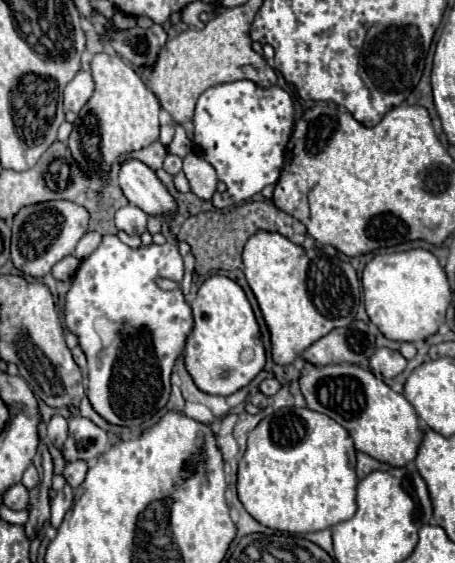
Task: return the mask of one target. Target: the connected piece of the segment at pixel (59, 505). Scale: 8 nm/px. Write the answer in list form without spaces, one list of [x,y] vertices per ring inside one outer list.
[[[66,484],[66,486],[62,488],[62,494],[56,494],[54,500],[50,502],[50,508],[52,508],[52,518],[50,518],[50,522],[52,522],[54,528],[58,528],[58,524],[62,522],[62,516],[70,510],[72,500],[74,500],[72,488],[70,488],[70,484]]]

